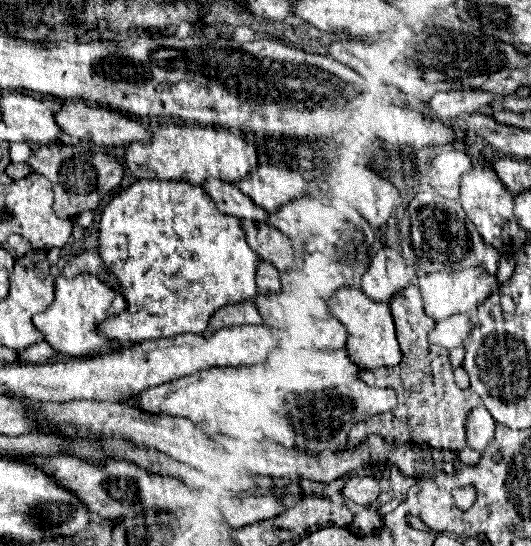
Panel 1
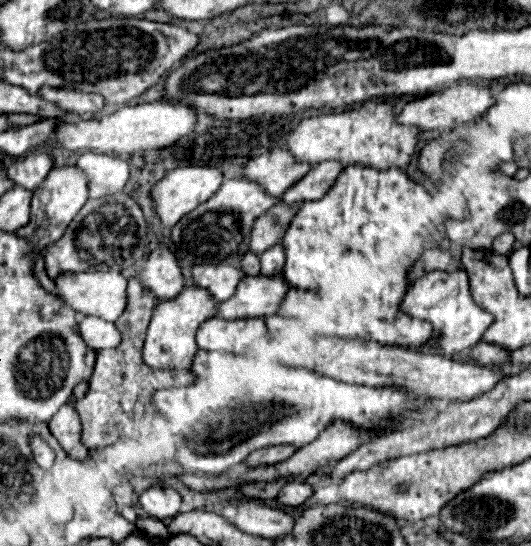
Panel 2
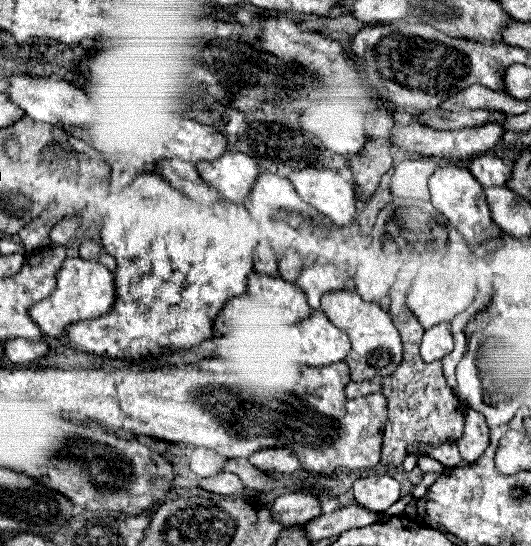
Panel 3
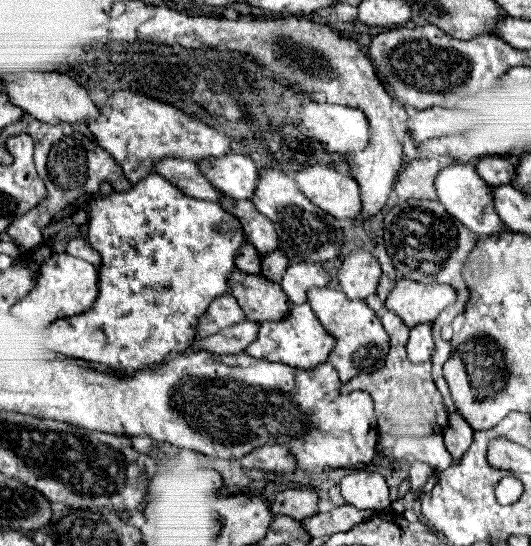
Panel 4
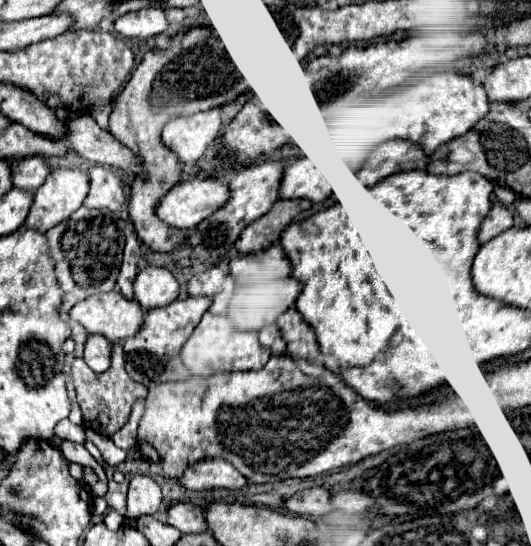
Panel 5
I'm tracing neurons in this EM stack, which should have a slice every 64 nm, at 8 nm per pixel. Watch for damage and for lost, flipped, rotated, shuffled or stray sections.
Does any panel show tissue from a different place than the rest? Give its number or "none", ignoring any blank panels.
none

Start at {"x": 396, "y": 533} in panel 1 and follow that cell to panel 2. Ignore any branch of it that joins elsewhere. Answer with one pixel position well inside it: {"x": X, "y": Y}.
{"x": 5, "y": 487}

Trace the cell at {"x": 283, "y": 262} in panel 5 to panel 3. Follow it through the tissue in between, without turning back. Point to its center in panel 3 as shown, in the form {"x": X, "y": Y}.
{"x": 264, "y": 261}

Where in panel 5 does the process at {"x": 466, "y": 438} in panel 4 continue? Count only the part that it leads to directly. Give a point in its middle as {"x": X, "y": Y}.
{"x": 75, "y": 452}

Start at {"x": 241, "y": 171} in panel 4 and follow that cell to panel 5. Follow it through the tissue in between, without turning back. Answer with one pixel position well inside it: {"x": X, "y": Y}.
{"x": 311, "y": 178}

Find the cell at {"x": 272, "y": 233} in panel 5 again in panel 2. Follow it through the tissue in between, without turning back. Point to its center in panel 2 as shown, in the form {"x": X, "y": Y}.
{"x": 267, "y": 231}

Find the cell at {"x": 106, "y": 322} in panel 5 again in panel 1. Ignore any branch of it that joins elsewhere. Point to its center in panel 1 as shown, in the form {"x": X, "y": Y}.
{"x": 445, "y": 294}

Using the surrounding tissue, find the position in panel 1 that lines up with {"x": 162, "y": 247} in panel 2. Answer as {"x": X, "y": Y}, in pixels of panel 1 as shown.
{"x": 379, "y": 246}

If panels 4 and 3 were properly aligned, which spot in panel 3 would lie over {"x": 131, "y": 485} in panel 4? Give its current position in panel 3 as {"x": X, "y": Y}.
{"x": 142, "y": 487}

